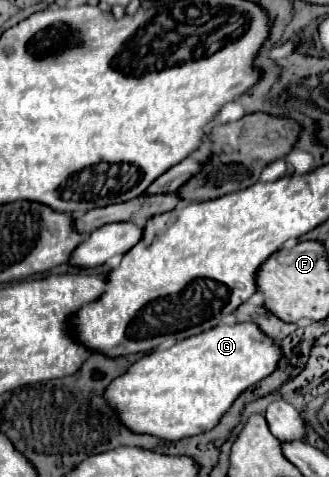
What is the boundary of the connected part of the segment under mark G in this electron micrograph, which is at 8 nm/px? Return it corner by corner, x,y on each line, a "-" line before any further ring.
221,324
167,350
145,354
105,388
105,402
129,432
177,442
213,428
243,390
273,372
277,358
279,346
265,340
253,324

